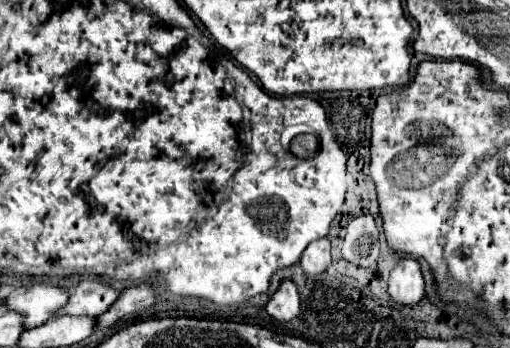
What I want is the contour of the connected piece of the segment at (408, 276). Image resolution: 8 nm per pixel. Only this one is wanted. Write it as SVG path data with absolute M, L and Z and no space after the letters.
M404 257L396 263L396 267L390 273L388 293L404 307L418 305L418 301L424 297L424 277L416 259Z

